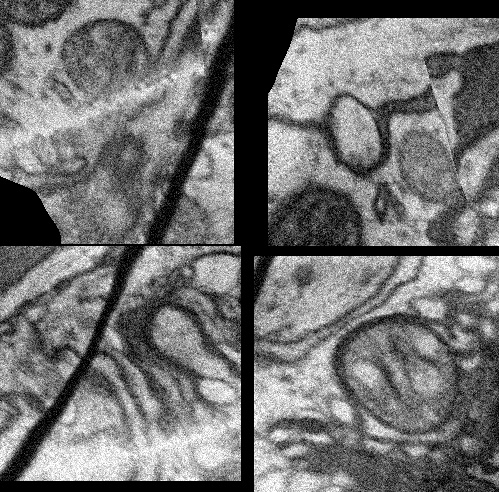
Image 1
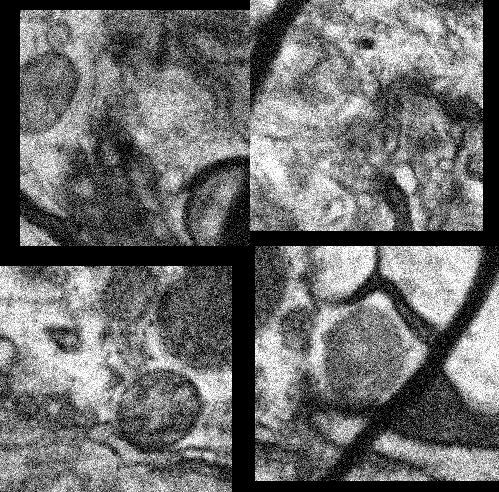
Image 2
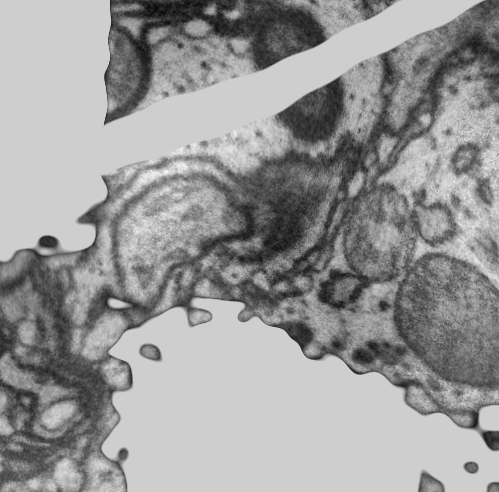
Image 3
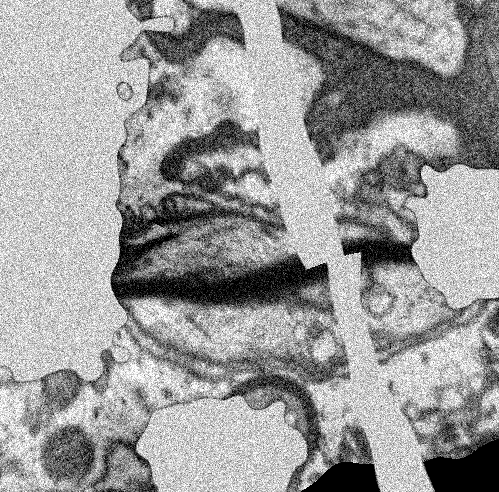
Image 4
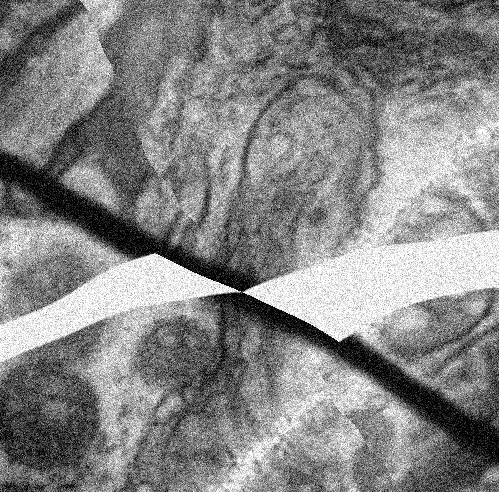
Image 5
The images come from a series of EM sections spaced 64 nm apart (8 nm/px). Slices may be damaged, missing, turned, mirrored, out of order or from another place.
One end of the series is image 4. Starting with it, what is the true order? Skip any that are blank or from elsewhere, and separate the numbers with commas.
4, 5, 1, 2, 3

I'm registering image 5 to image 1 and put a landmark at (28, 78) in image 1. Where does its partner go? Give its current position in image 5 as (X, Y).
(108, 418)

